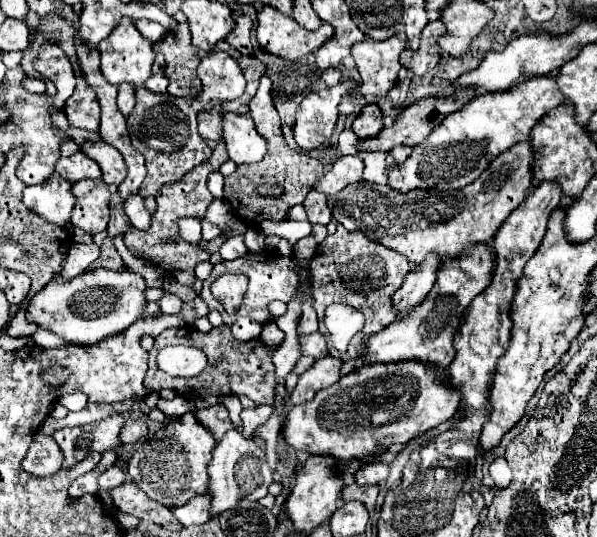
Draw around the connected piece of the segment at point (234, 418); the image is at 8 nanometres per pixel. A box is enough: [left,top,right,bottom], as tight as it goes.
[219,396,243,428]

